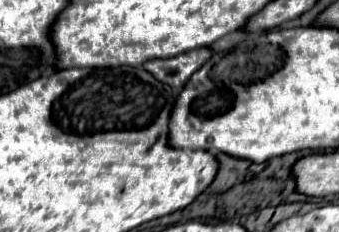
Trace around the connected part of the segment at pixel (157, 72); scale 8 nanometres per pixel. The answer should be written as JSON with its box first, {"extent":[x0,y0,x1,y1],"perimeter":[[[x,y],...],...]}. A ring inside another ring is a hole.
{"extent":[143,48,211,90],"perimeter":[[[199,48],[195,52],[185,52],[183,56],[175,56],[175,60],[149,60],[147,64],[143,64],[143,68],[149,74],[153,74],[159,82],[177,90],[189,80],[189,76],[195,70],[203,66],[203,60],[207,60],[207,56],[211,56],[211,50]]]}

